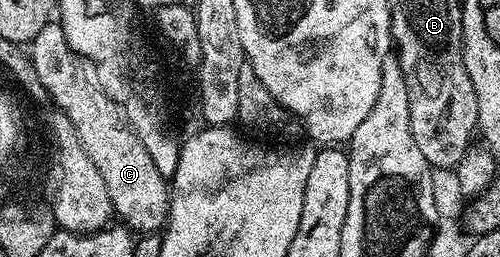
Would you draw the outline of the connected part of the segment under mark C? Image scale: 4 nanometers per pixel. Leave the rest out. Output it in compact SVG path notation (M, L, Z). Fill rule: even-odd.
M59 21L49 22L30 44L30 61L34 72L38 72L38 80L48 90L48 98L53 102L59 113L66 115L70 124L74 124L74 132L78 132L78 140L82 140L82 148L86 148L86 156L94 160L94 168L102 172L102 180L106 180L106 192L110 192L112 213L123 225L137 235L154 234L163 231L168 220L168 199L170 197L170 182L158 172L150 152L142 144L129 121L124 116L119 104L102 88L96 75L96 65L89 58L84 58L66 40L66 32Z

